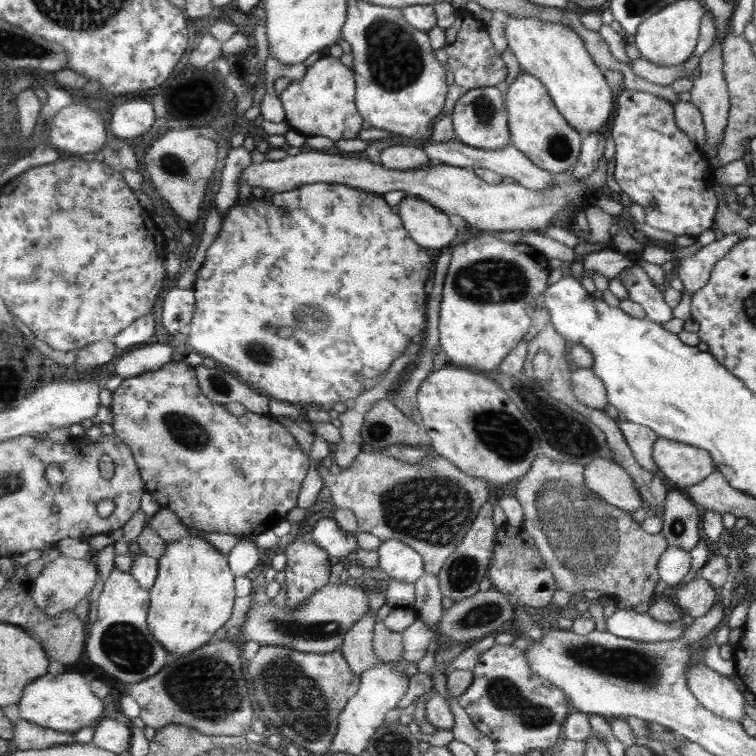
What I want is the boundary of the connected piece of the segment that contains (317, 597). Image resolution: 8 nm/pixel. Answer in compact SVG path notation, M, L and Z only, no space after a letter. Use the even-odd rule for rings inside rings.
M328 582L296 607L288 607L287 603L285 607L276 607L273 598L268 598L264 605L253 599L243 622L240 640L258 642L260 647L282 646L301 652L327 654L340 649L346 632L368 611L368 597L362 586Z

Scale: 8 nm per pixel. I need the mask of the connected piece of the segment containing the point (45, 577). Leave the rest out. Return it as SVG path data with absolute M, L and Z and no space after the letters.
M60 555L55 560L46 561L44 569L32 581L33 601L35 605L49 616L58 616L65 610L73 610L82 600L90 594L92 587L99 576L97 563L86 559L72 559Z

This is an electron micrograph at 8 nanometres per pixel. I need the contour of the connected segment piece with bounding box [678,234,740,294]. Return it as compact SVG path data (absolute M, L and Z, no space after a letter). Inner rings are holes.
M724 236L722 240L715 240L708 246L697 246L695 253L681 258L678 268L678 278L682 280L684 290L696 292L706 284L710 278L712 267L724 258L730 249L740 242L740 236Z

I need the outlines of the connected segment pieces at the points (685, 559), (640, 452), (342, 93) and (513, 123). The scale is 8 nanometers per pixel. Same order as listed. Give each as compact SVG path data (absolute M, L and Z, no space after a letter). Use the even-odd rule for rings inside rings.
M668 545L658 563L659 580L666 582L669 588L680 584L682 578L690 572L691 560L692 557L687 550Z
M620 419L617 425L636 462L642 468L663 477L653 459L654 442L659 436L647 426L637 425L623 419Z
M320 56L300 80L290 81L290 85L280 94L285 110L285 122L290 129L306 136L327 136L333 141L342 138L357 138L363 121L355 104L355 74L351 67L344 65L340 58Z
M520 73L505 90L504 99L511 144L521 150L536 167L552 176L570 172L581 154L580 132L566 122L540 79Z

